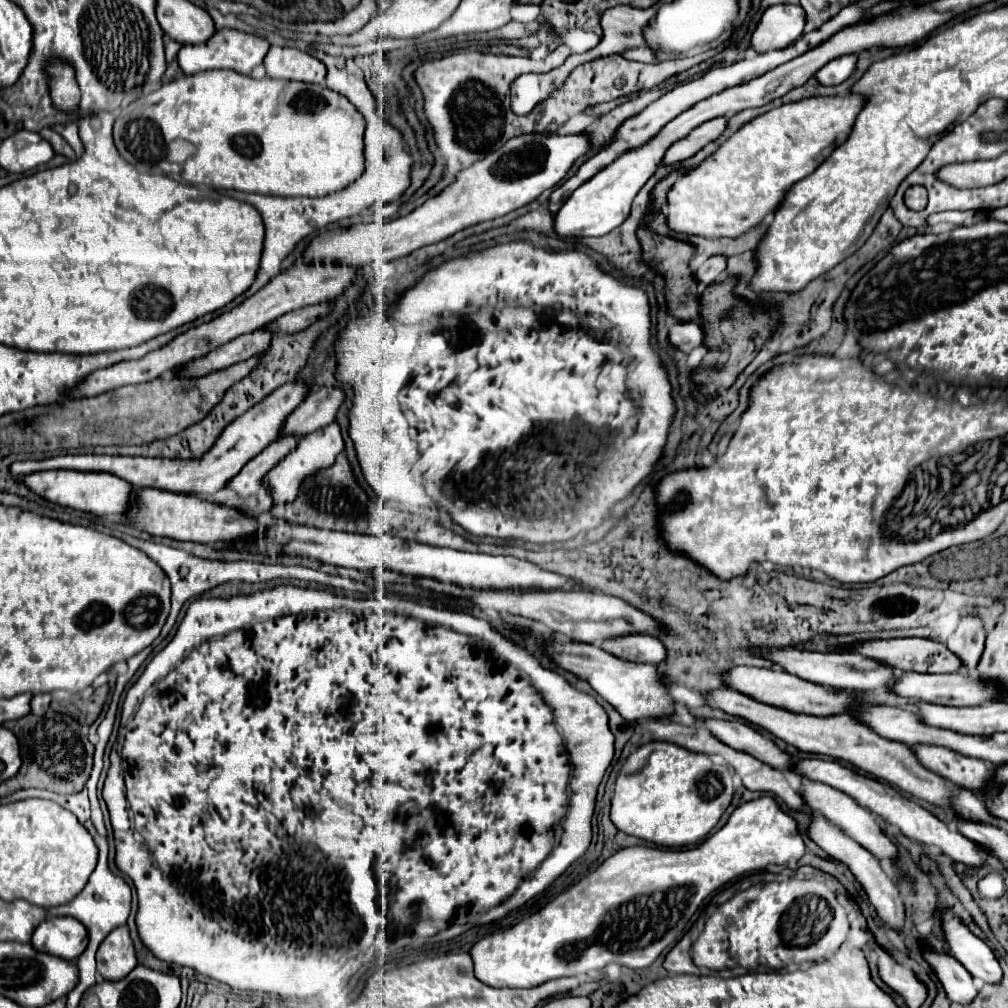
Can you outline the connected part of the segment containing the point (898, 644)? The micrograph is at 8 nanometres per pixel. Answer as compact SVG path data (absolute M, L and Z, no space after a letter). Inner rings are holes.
M898 638L858 644L856 650L868 658L910 672L958 672L962 660L938 640Z

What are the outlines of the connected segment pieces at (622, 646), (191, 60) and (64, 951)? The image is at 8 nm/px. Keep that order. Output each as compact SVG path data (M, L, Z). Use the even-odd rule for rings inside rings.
M632 634L624 638L614 638L602 642L602 648L622 660L630 662L646 662L646 664L662 664L666 662L666 646L658 642L654 636Z
M226 28L226 30L218 30L204 44L182 46L182 50L178 52L178 64L184 70L184 74L198 74L204 70L218 70L218 68L228 68L228 70L236 70L240 74L250 74L258 64L264 62L268 50L270 50L270 42L266 38Z
M70 916L44 920L32 936L32 946L40 952L54 954L64 960L76 960L86 950L86 928Z

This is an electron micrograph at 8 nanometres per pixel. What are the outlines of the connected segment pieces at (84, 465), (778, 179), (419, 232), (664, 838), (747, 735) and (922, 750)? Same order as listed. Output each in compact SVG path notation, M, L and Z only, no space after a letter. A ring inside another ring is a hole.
M288 382L274 390L268 398L264 398L260 404L252 406L246 414L236 418L232 424L224 428L212 450L208 450L200 460L164 460L164 458L130 458L130 456L98 456L98 454L76 454L76 456L56 456L48 460L26 460L26 462L14 462L10 466L10 472L16 476L28 476L42 470L82 470L82 472L110 472L136 488L160 488L180 494L194 494L200 498L212 498L212 494L226 488L226 482L242 470L254 454L260 454L270 442L278 440L278 430L282 430L282 422L286 420L286 414L306 398L310 390L306 386L298 386L298 382Z
M848 94L844 98L838 96L816 96L806 98L800 102L784 104L780 108L774 108L758 118L754 122L748 122L742 126L742 130L734 132L714 154L710 154L706 160L700 162L698 168L688 172L684 178L680 178L668 192L668 212L666 212L666 224L672 232L684 234L684 236L704 236L704 238L722 238L722 236L740 236L770 212L776 210L776 206L782 202L786 190L812 174L818 164L822 164L834 148L838 148L850 134L850 128L854 124L856 114L862 110L864 98L856 94Z
M522 134L522 136L510 138L500 148L488 152L482 160L478 160L472 166L468 166L462 172L458 172L456 180L450 186L446 186L434 198L428 198L414 212L410 212L410 214L406 214L402 218L396 218L392 222L384 222L380 226L378 224L356 224L352 228L346 228L350 232L344 234L340 240L338 240L338 232L344 230L344 228L328 230L328 232L316 236L310 242L308 250L304 252L302 262L338 262L338 264L364 266L364 264L370 264L370 262L374 262L378 258L396 260L396 258L408 256L410 252L414 252L414 250L418 250L422 246L428 246L428 244L436 244L436 242L440 242L440 240L444 240L444 238L460 232L462 228L470 228L470 226L474 226L478 222L506 216L512 210L530 204L544 190L554 188L566 176L566 172L572 168L572 164L580 156L588 154L588 150L590 150L590 136L588 134Z
M650 742L630 754L616 778L610 806L612 824L656 846L684 848L702 842L734 796L732 774L708 754L694 754L672 742Z
M704 720L704 726L720 738L724 744L748 752L760 762L766 762L768 766L774 766L778 770L790 770L794 766L794 760L790 754L782 752L770 738L762 736L760 732L752 730L750 726L742 722L724 722L724 720Z
M914 746L914 750L922 766L934 770L936 774L944 776L946 780L958 786L966 786L968 790L982 792L982 788L986 786L986 782L992 778L994 772L994 768L986 766L984 760L966 758L948 748Z

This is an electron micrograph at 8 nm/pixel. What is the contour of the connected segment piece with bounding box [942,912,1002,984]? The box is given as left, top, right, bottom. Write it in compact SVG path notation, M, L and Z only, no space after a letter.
M952 912L944 914L942 928L946 932L952 956L980 982L994 984L1002 980L1002 968L992 950L976 938Z

